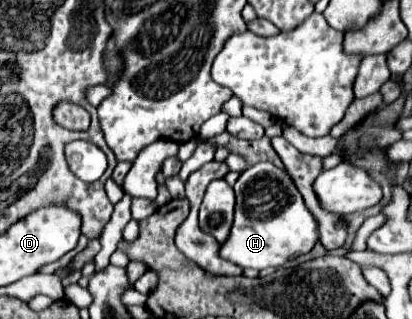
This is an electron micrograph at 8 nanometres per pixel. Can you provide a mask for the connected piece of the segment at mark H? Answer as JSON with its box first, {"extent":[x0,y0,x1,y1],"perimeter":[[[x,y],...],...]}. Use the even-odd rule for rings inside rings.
{"extent":[220,162,318,268],"perimeter":[[[270,162],[246,168],[234,184],[236,210],[230,236],[220,244],[220,258],[240,268],[280,268],[288,260],[306,254],[318,240],[318,222],[304,206],[300,192],[286,170]]]}

